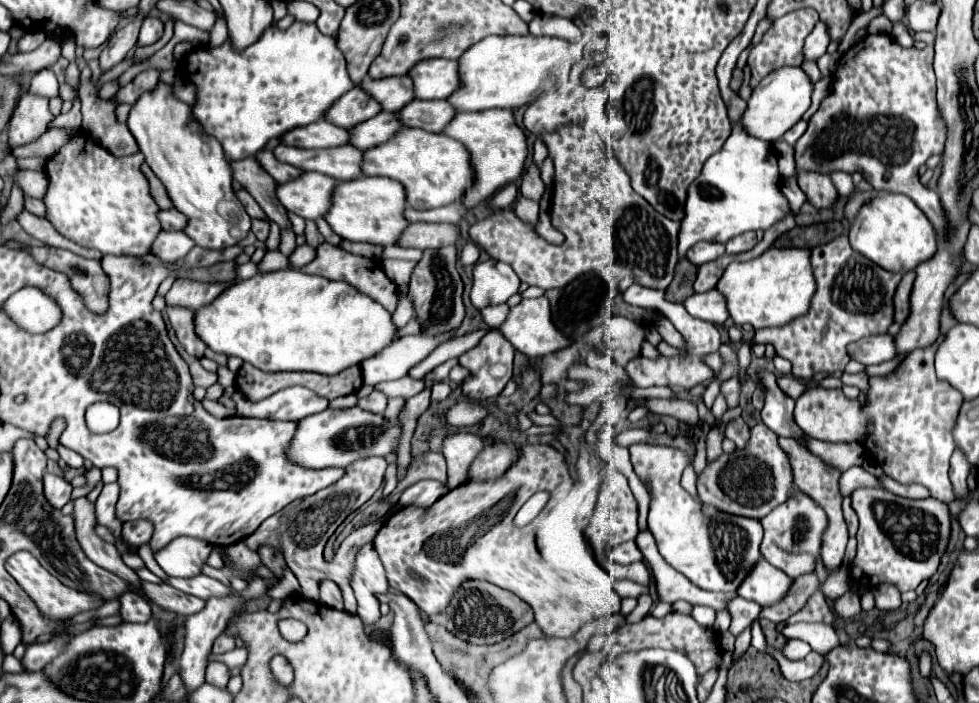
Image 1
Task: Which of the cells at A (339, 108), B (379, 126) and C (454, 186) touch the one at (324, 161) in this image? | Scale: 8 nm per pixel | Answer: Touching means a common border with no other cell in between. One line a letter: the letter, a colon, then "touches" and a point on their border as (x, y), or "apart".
A: apart
B: touches (355, 147)
C: touches (360, 163)

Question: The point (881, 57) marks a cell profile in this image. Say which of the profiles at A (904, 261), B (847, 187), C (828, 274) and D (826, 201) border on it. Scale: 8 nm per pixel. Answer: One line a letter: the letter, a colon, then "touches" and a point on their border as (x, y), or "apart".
A: touches (915, 205)
B: touches (841, 171)
C: apart
D: touches (812, 171)

